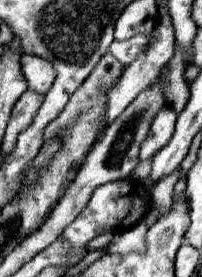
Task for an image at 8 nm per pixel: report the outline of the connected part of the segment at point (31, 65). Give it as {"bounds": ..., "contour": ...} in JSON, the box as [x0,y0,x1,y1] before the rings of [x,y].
{"bounds":[21,54,57,94],"contour":[[[23,54],[21,68],[23,68],[23,76],[25,76],[29,88],[35,92],[41,92],[41,94],[45,94],[51,88],[53,80],[57,76],[53,64],[49,64],[49,60],[43,60],[41,56]]]}

